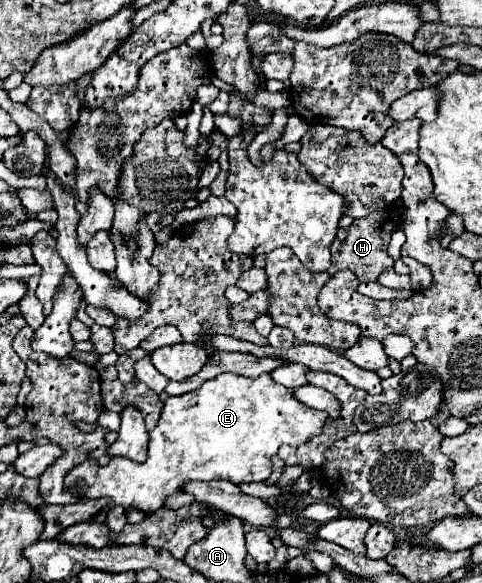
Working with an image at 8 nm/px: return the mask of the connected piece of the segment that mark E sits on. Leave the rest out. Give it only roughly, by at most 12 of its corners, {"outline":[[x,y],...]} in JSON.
{"outline":[[269,375],[169,397],[145,463],[73,467],[81,501],[155,513],[189,481],[265,481],[327,413]]}

